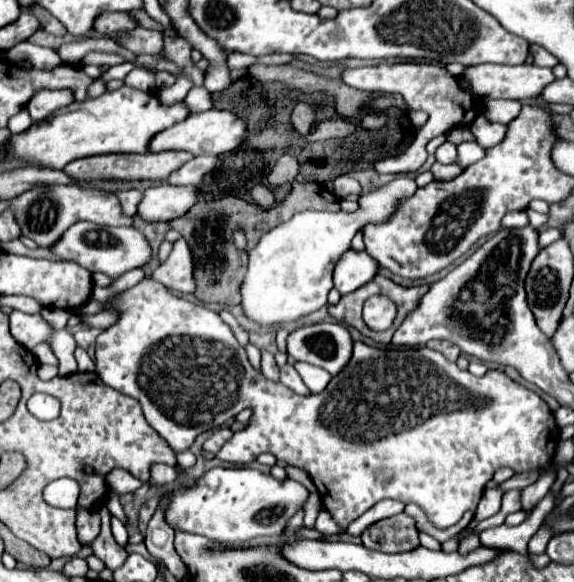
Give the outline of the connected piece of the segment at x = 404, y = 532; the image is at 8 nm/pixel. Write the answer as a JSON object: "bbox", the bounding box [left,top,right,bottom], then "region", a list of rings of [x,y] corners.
{"bbox":[361,513,419,553],"region":[[[405,513],[369,525],[361,533],[361,541],[367,549],[375,549],[383,553],[401,553],[419,547],[415,521]]]}

